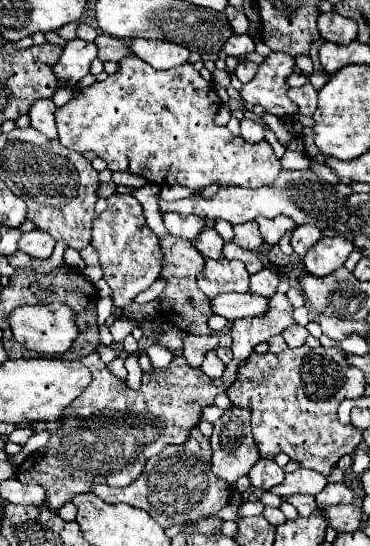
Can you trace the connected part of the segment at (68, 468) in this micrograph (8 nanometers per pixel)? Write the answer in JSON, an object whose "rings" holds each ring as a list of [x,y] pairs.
{"rings":[[[275,294],[275,298],[271,300],[271,306],[273,306],[273,310],[269,310],[269,314],[265,314],[265,318],[243,318],[243,320],[233,322],[233,328],[231,328],[231,332],[233,332],[233,344],[231,344],[233,360],[227,364],[221,380],[207,378],[199,368],[193,370],[185,362],[183,356],[175,356],[173,362],[169,364],[169,368],[155,370],[151,374],[143,374],[141,390],[129,390],[125,382],[121,382],[119,378],[115,378],[107,370],[107,366],[101,362],[97,352],[91,352],[89,356],[83,356],[81,362],[93,374],[91,384],[81,394],[81,398],[77,398],[77,402],[73,402],[73,406],[69,406],[69,410],[65,410],[65,414],[63,414],[65,424],[41,422],[41,426],[33,426],[37,432],[49,430],[51,438],[49,438],[49,442],[43,450],[33,452],[21,466],[17,466],[17,480],[27,482],[27,484],[45,486],[45,490],[49,494],[49,508],[51,510],[61,508],[65,502],[73,500],[77,494],[89,492],[89,482],[93,482],[93,480],[105,482],[105,484],[111,484],[111,486],[127,486],[129,482],[133,482],[143,472],[143,466],[149,460],[149,456],[159,454],[169,444],[185,442],[185,438],[189,436],[189,430],[197,424],[197,420],[201,416],[201,410],[205,406],[211,406],[215,396],[225,392],[235,382],[239,362],[249,358],[249,354],[253,354],[253,348],[259,342],[267,342],[271,336],[281,334],[289,326],[297,324],[295,318],[293,318],[293,306],[291,306],[291,302],[285,294]]]}

